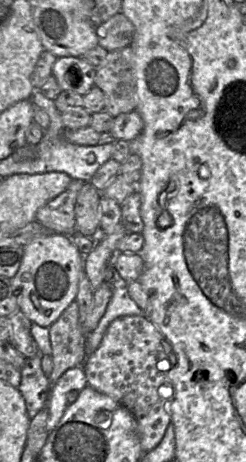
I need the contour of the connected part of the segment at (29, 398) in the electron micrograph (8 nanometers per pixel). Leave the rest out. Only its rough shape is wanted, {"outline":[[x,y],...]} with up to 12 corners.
{"outline":[[42,355],[25,359],[17,387],[30,420],[46,406],[50,379]]}

